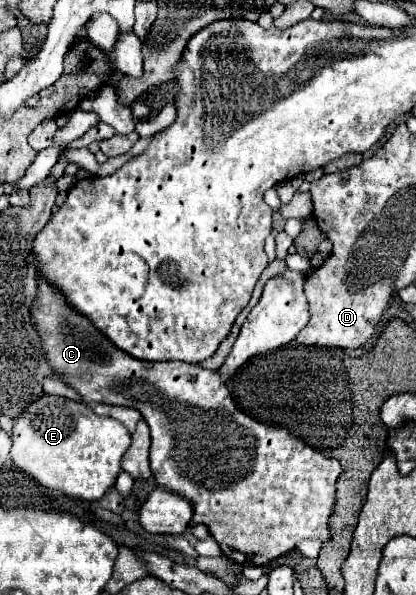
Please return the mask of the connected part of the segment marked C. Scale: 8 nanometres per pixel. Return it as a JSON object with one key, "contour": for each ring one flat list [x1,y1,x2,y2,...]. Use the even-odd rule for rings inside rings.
{"contour":[[43,276,37,278,37,298,31,304,31,324,39,334,41,352,59,378,81,394,85,404,101,402,129,406,143,414,151,428,151,470,159,486,165,486,195,504,193,524,205,524,223,554,239,564,263,566,287,554,303,540,329,540,329,516,335,502,335,482,341,464,325,458,283,428,265,426,245,416,233,402,217,372,187,362,145,362,119,350,93,322,79,314]]}

